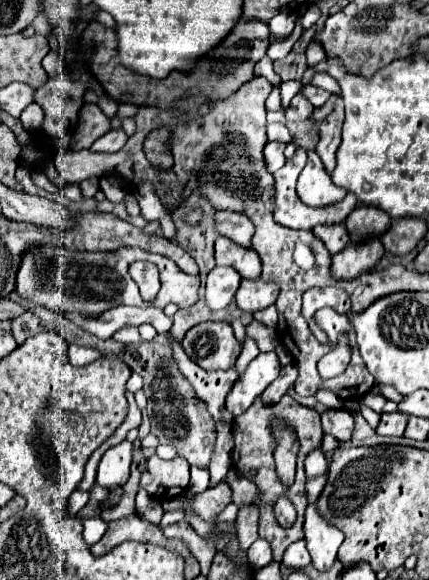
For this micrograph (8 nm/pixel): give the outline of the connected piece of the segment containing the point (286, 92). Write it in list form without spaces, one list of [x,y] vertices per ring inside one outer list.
[[[283,81],[281,85],[279,85],[279,89],[281,89],[281,99],[283,99],[283,107],[287,107],[289,105],[289,101],[299,93],[299,89],[301,89],[301,81]]]

